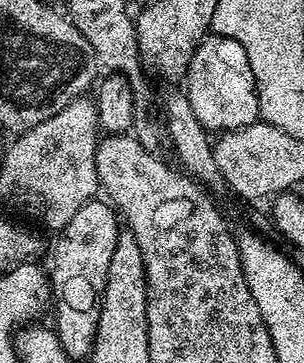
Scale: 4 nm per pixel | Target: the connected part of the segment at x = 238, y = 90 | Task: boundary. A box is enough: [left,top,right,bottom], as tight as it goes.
[186,35,260,133]

